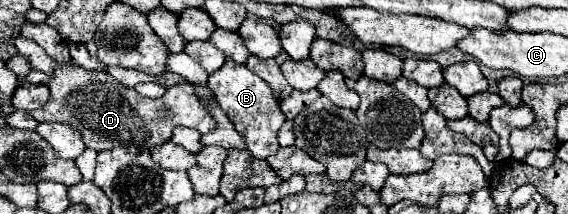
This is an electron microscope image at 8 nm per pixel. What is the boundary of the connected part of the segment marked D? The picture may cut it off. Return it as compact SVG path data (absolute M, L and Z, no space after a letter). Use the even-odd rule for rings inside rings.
M25 23L21 35L41 45L49 57L61 63L61 67L55 69L53 77L47 77L41 71L31 71L27 77L23 77L23 81L27 83L45 83L51 89L49 101L31 115L39 123L69 123L83 135L85 147L105 151L119 143L119 145L141 145L151 149L169 141L175 127L191 127L197 129L201 135L215 129L215 119L203 109L199 99L193 95L189 83L173 85L161 99L147 99L139 95L135 89L123 87L107 73L67 65L65 61L69 61L69 49L61 41L57 29L45 23Z

